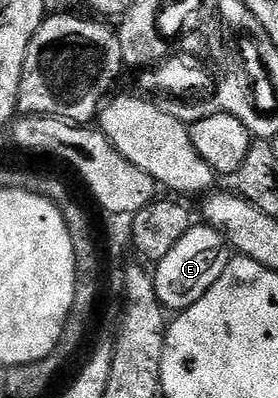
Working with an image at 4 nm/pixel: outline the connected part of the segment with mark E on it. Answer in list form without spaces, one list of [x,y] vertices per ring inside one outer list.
[[[194,224],[154,268],[155,292],[164,308],[178,313],[196,304],[220,279],[232,255],[226,236],[207,224]]]

